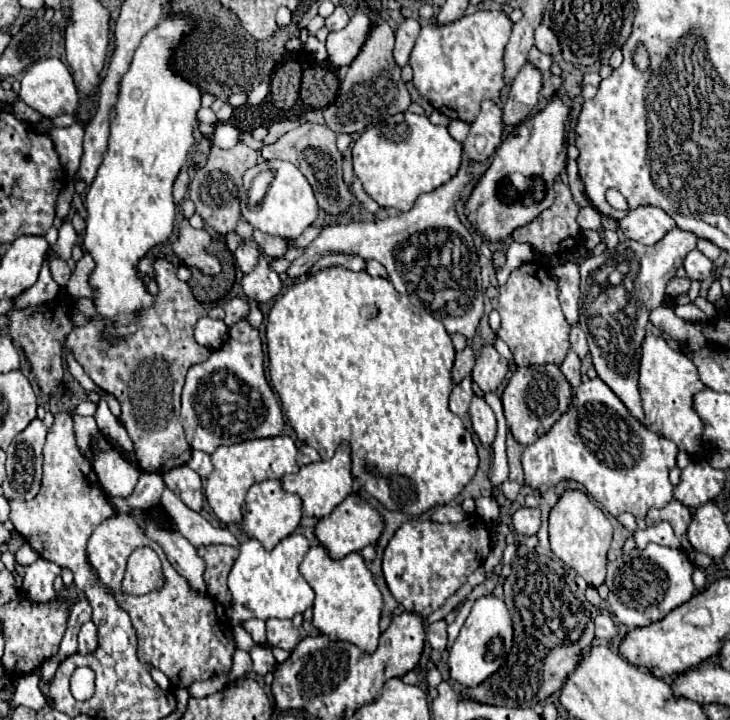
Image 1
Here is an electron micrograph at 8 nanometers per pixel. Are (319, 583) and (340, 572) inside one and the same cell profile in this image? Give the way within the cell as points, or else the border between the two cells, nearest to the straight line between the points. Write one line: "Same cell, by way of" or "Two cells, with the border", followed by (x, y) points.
Same cell, by way of (329, 574)

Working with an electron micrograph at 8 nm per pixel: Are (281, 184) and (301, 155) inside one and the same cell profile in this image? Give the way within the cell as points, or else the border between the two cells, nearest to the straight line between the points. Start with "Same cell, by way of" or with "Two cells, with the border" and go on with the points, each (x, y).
Two cells, with the border (260, 159), (284, 160), (296, 165), (310, 182), (322, 213)

